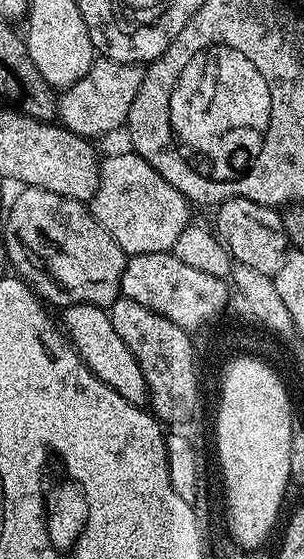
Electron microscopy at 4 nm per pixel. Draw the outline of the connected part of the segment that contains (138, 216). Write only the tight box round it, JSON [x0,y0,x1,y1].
[90,153,193,257]

